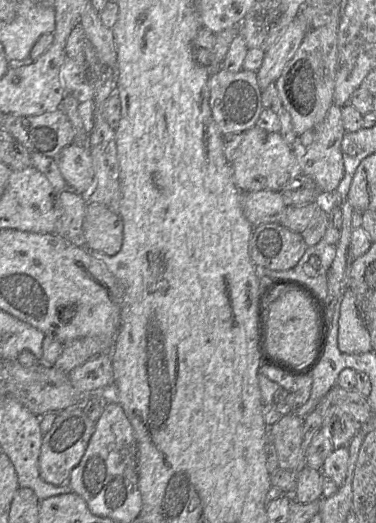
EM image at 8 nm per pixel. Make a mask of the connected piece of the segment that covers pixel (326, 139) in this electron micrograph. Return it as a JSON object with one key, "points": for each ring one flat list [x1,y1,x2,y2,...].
{"points":[[333,103,323,121,314,126,317,132,314,141,305,149,300,149,299,146,294,148,298,151,302,174,310,177,316,183,319,191,323,194,334,193,344,176,341,142,346,131,343,127,341,108,342,107]]}

